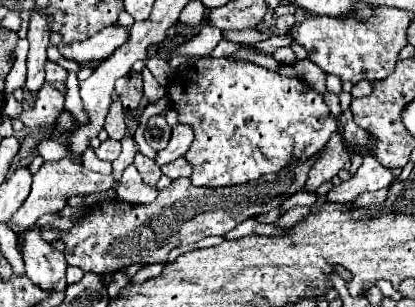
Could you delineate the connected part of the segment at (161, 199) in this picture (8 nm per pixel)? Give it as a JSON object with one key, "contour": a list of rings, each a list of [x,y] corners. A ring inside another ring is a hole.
{"contour":[[[317,157],[283,169],[277,175],[265,175],[259,181],[225,189],[195,187],[187,177],[181,177],[175,179],[169,187],[161,189],[153,203],[131,205],[121,199],[101,201],[87,207],[85,215],[69,231],[59,231],[51,225],[45,225],[41,227],[41,237],[49,243],[63,241],[67,263],[79,267],[85,273],[91,271],[97,275],[113,275],[115,271],[127,269],[135,263],[165,263],[169,251],[175,247],[197,243],[211,235],[225,235],[245,219],[279,207],[305,185],[307,171],[315,159]]]}

